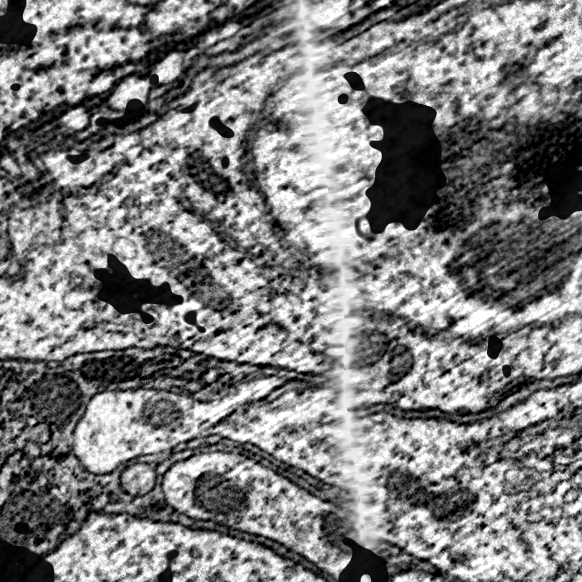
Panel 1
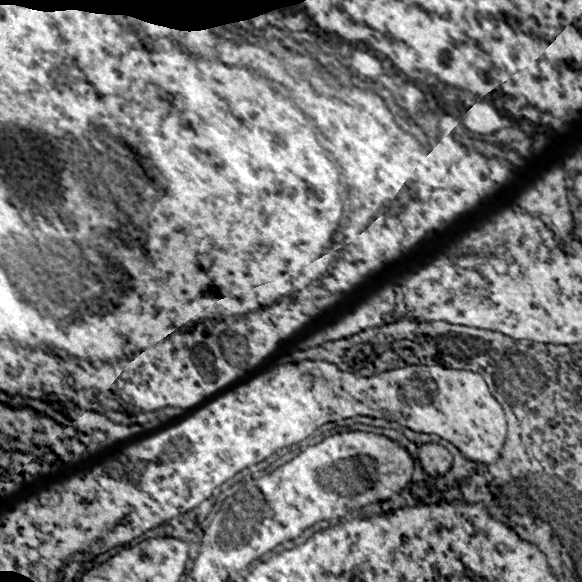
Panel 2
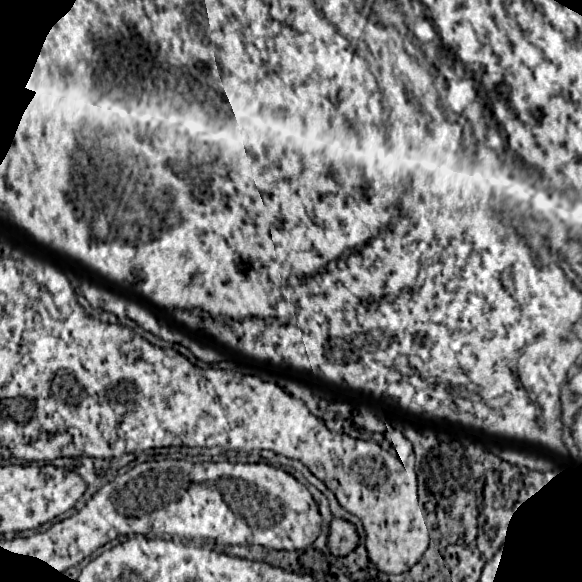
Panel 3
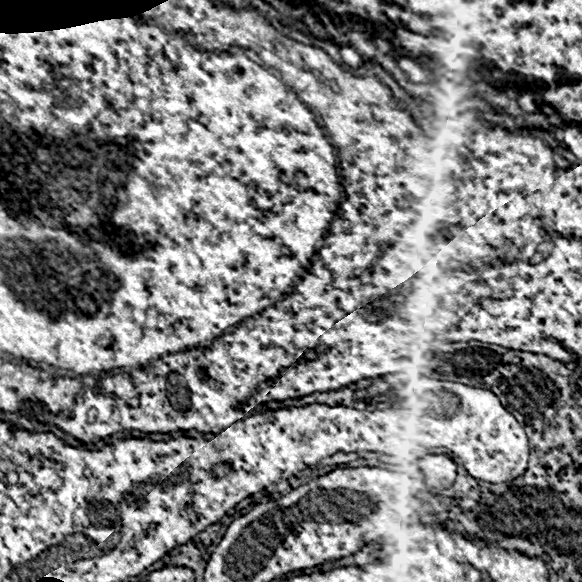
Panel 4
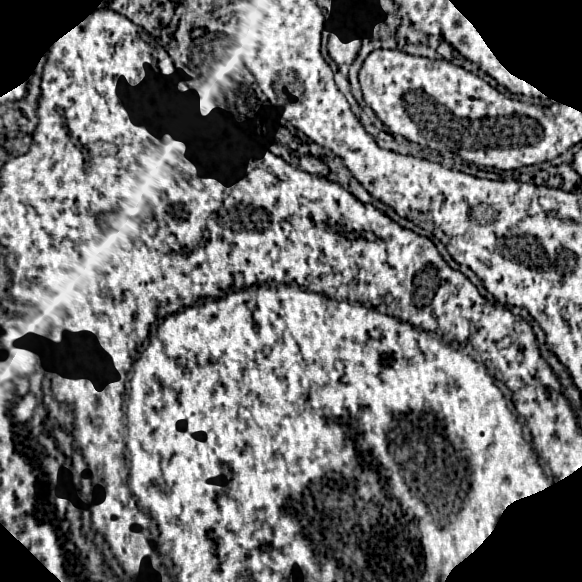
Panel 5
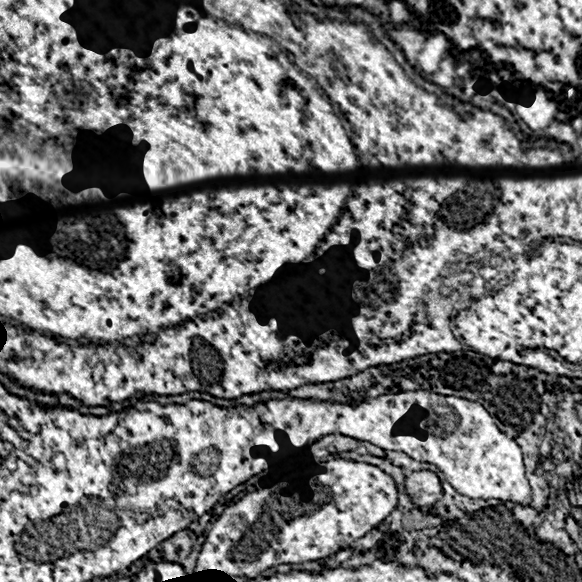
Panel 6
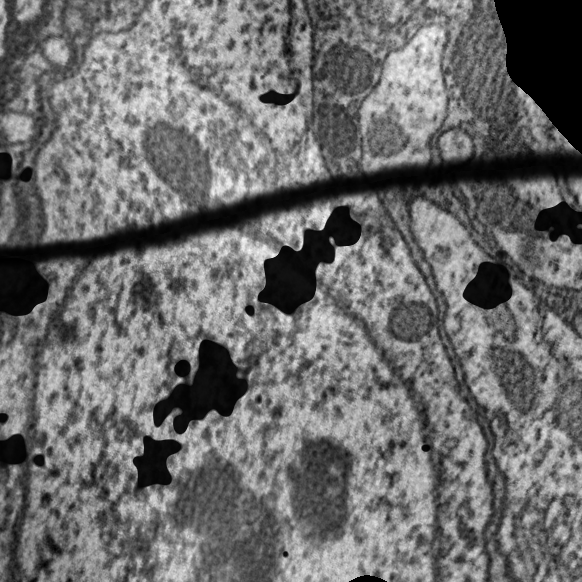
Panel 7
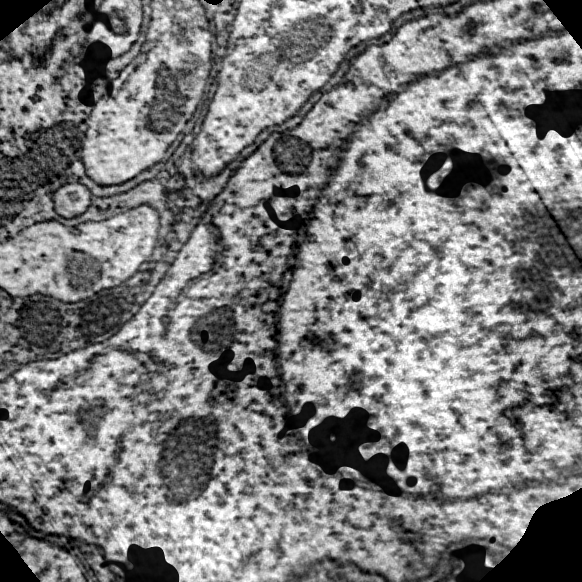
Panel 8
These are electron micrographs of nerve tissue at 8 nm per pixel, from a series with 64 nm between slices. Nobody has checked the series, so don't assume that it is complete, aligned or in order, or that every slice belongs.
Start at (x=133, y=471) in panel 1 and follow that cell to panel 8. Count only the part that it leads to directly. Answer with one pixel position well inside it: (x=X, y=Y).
(x=70, y=201)

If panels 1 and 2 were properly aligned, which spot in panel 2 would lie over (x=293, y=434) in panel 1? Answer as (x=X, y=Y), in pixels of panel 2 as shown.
(x=286, y=416)

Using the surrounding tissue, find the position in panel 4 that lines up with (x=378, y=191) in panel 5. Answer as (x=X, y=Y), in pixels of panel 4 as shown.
(x=307, y=416)

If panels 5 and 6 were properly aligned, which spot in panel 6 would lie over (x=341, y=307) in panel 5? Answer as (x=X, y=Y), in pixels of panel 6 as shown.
(x=246, y=280)

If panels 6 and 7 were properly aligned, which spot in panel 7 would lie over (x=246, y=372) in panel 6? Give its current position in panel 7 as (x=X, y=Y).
(x=400, y=283)

